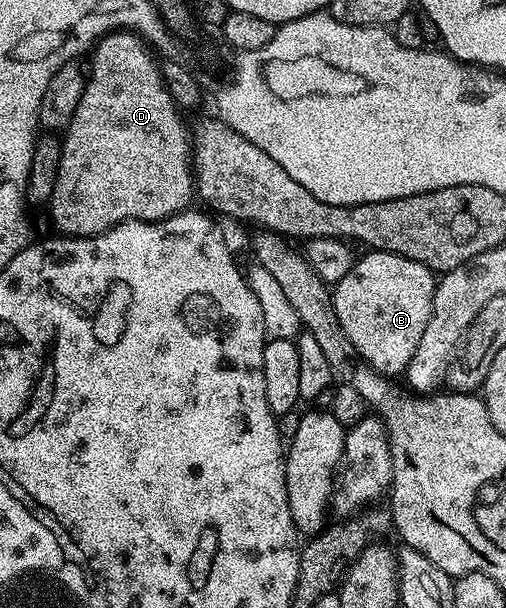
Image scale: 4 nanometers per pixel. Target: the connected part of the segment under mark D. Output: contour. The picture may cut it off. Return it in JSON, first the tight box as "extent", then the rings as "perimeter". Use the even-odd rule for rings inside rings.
{"extent":[52,31,193,237],"perimeter":[[[112,31],[101,37],[91,50],[92,70],[87,70],[78,111],[74,111],[71,123],[63,130],[58,179],[52,181],[52,221],[61,234],[93,237],[124,221],[161,221],[183,213],[193,204],[190,135],[176,110],[177,102],[164,86],[161,66],[158,61],[156,65],[147,48],[135,32]]]}

